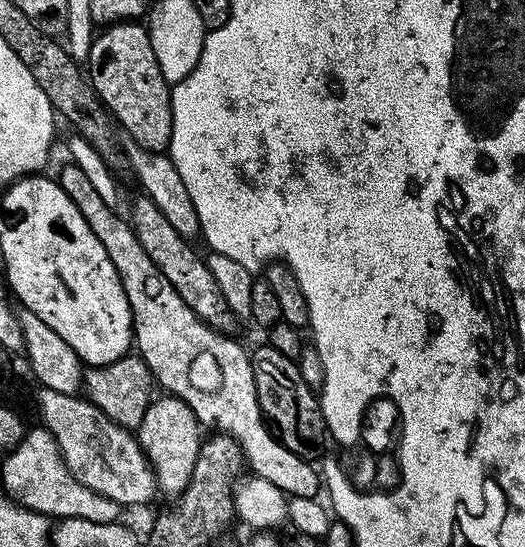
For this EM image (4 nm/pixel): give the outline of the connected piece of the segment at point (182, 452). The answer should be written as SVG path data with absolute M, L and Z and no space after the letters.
M163 395L159 400L156 398L149 404L137 430L137 436L138 443L153 466L158 490L173 495L172 497L181 494L194 472L195 461L198 460L203 441L203 429L191 413L191 407L170 395Z

